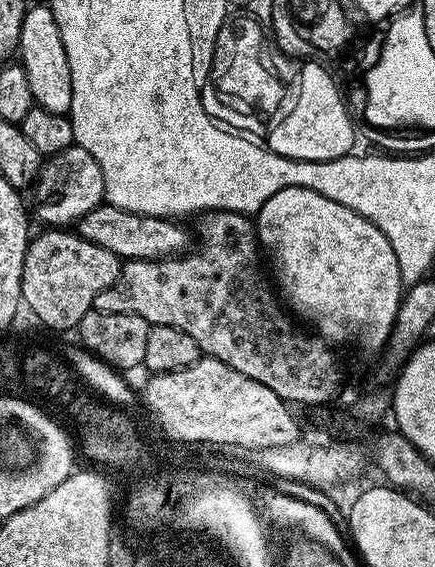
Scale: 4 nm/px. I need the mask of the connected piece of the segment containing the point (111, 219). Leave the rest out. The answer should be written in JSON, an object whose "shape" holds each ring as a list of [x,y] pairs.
{"shape":[[[104,202],[98,204],[88,216],[82,216],[79,219],[77,235],[97,246],[105,246],[105,250],[117,254],[124,261],[166,260],[186,253],[192,247],[192,233],[190,236],[179,224],[182,223],[171,218],[142,216],[136,212],[121,210],[117,206]]]}

